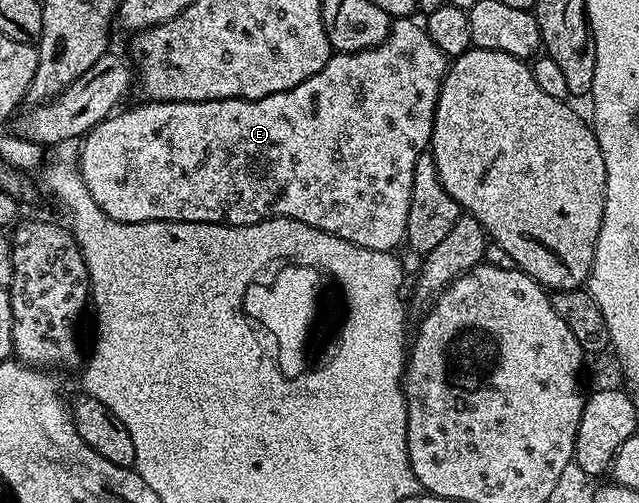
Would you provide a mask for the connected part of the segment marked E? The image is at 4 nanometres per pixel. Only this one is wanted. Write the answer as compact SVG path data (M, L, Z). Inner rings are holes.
M396 18L393 19L392 28L388 32L388 36L378 46L367 48L361 52L337 52L326 62L326 66L322 70L318 70L318 74L314 74L310 78L306 78L306 82L302 82L298 86L294 86L289 92L279 92L278 94L270 94L266 98L258 98L257 100L207 100L206 102L178 102L177 100L153 100L151 102L143 102L137 108L125 107L123 110L117 111L115 114L95 124L88 131L88 135L83 137L81 146L81 156L79 162L80 177L84 179L86 190L90 190L90 198L94 198L94 202L98 202L98 206L110 218L114 218L123 224L137 224L138 222L154 222L155 220L181 220L182 222L206 222L207 224L233 224L234 226L246 226L247 224L256 224L259 220L269 220L270 218L290 218L298 222L306 222L306 226L314 226L323 232L334 234L338 238L342 238L346 242L354 242L354 246L365 248L366 250L378 250L379 252L395 253L397 249L405 243L406 237L406 218L410 214L410 190L414 182L414 166L418 162L418 158L432 142L432 127L434 126L434 110L436 103L440 97L440 87L444 81L444 73L448 71L450 63L449 57L442 54L442 50L438 50L438 46L434 46L434 42L430 42L428 33L424 31L419 23L415 24L412 18Z

